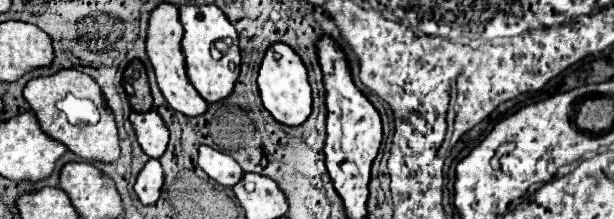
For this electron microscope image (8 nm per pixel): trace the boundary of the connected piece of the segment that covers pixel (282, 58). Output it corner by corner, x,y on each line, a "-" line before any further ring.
274,43
266,49
258,73
258,87
264,109
282,125
302,125
312,109
312,89
308,83
308,69
294,49
286,43

